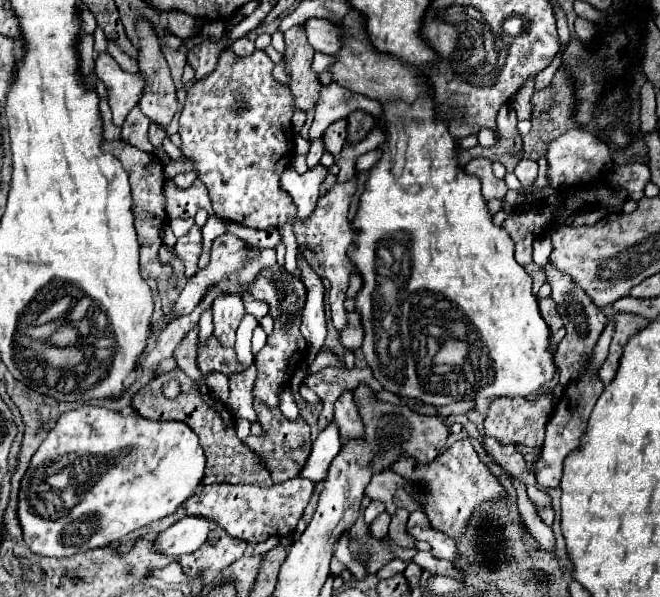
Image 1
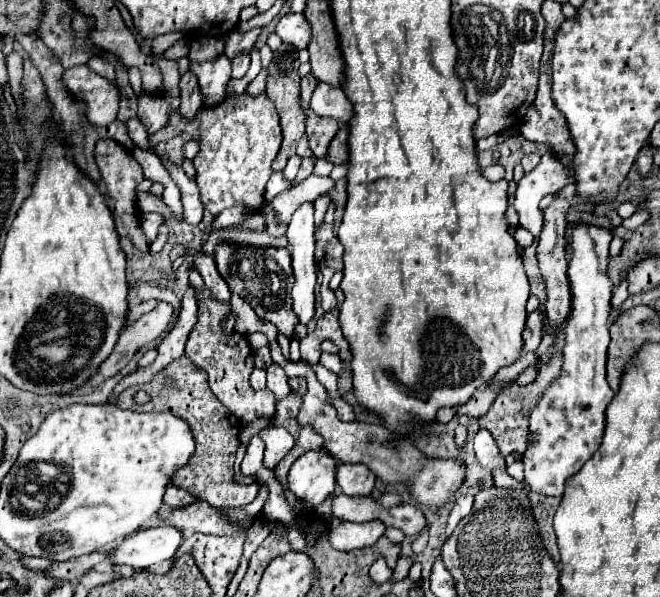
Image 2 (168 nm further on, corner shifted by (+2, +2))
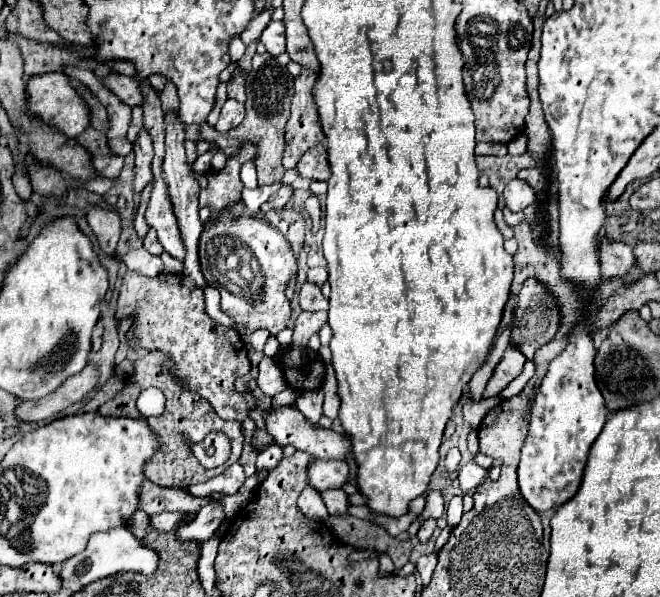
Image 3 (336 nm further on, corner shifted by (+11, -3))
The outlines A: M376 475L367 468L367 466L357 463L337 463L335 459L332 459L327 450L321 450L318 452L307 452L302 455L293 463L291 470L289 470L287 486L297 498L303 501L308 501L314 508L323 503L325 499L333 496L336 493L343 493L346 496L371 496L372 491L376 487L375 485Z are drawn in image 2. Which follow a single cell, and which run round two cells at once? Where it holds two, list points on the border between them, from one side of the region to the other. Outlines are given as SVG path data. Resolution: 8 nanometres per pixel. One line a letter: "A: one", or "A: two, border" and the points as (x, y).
A: two, border (337, 463), (334, 467), (334, 483), (337, 492)

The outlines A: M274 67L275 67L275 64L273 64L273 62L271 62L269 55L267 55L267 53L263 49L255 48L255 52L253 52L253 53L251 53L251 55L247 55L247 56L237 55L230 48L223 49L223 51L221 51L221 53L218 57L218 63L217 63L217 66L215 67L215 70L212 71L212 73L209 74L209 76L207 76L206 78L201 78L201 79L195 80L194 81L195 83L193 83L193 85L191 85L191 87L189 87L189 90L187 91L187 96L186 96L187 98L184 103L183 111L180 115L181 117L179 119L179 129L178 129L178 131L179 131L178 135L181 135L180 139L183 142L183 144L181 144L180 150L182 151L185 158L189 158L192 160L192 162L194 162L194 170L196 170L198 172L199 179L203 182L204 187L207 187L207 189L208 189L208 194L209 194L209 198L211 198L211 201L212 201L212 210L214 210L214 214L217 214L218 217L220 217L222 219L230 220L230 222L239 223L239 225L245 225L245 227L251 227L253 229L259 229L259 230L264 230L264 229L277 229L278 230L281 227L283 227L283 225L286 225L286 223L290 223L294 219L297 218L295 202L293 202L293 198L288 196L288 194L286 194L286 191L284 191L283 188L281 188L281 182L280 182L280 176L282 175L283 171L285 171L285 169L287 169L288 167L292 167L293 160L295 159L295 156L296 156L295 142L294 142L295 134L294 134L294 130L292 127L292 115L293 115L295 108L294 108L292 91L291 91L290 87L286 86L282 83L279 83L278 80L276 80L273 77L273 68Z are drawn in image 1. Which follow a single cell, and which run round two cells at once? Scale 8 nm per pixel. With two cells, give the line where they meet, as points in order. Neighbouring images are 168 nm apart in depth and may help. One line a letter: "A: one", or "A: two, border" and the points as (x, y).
A: one

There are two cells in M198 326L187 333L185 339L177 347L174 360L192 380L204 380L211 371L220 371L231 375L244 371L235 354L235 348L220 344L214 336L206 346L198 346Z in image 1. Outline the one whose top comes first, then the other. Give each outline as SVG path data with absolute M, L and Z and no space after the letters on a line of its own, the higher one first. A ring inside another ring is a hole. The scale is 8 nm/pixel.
M198 326L187 333L185 339L177 347L174 360L181 369L192 380L204 380L205 376L200 372L199 366L196 366L196 352L198 352Z
M214 336L209 339L206 346L198 346L196 366L199 366L204 376L211 371L220 371L227 376L244 371L244 367L237 360L235 348L220 344Z

